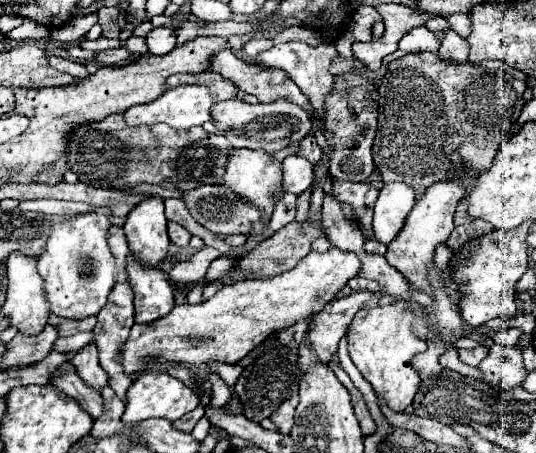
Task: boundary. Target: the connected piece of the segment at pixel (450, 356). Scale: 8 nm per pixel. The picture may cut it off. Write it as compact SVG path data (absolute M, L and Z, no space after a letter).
M449 348L449 350L445 350L439 358L441 358L441 360L439 360L441 366L445 366L447 370L455 370L455 372L459 372L459 374L463 374L463 376L471 376L471 378L475 378L475 380L481 382L481 372L479 372L477 368L473 368L473 366L463 364L463 362L459 360L457 348Z

